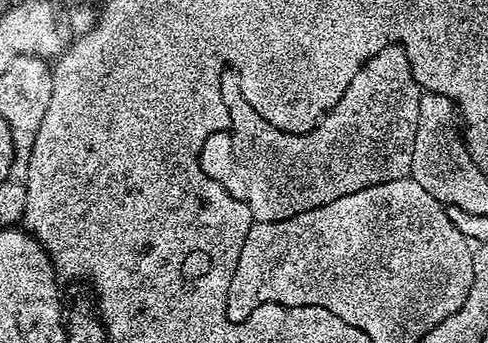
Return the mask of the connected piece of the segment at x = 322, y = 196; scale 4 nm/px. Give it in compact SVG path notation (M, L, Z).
M397 43L385 45L362 64L362 68L346 82L344 95L340 95L338 102L321 114L318 124L307 133L288 133L280 127L272 127L272 123L268 123L268 119L248 103L248 99L244 99L237 77L225 76L220 92L228 109L232 148L234 153L238 153L242 173L246 173L246 189L250 189L248 207L255 221L272 223L290 219L292 215L300 215L300 211L352 195L352 191L364 191L364 187L376 187L376 183L392 183L411 176L416 123L424 91L416 83L408 57Z

